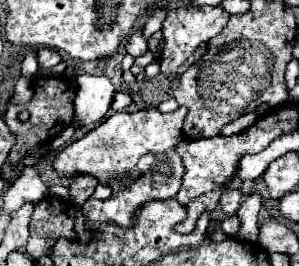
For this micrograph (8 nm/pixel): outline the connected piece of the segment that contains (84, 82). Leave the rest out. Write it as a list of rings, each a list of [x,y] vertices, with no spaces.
[[[80,75],[75,79],[75,114],[88,125],[101,120],[110,110],[114,98],[114,86],[106,76]]]

